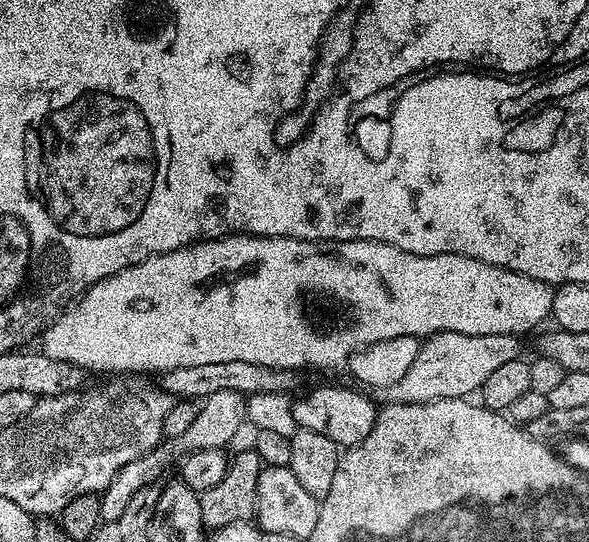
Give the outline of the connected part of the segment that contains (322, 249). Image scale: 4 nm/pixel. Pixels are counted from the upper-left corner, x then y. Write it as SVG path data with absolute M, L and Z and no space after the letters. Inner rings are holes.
M233 233L229 237L218 237L216 241L197 241L177 251L157 253L147 257L133 267L125 267L112 277L106 277L84 289L76 305L68 304L42 330L42 352L49 359L64 361L91 369L103 375L139 375L142 369L156 369L162 375L177 367L193 367L201 363L221 363L222 361L244 361L254 365L264 365L266 369L339 369L348 364L361 349L374 345L377 341L392 341L398 337L430 337L432 333L460 333L461 335L524 335L550 318L555 289L541 279L529 279L517 271L502 269L500 265L490 265L469 255L442 253L441 255L413 255L380 241L302 241L292 237L253 237L249 233Z

